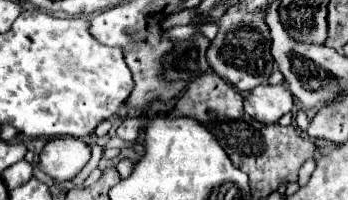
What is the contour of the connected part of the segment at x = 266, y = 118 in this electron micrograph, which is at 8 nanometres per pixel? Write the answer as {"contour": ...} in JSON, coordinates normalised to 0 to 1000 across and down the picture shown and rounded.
{"contour":[[[807,420],[739,430],[704,490],[704,560],[756,620],[790,620],[813,570],[836,560],[836,540],[842,470]]]}

